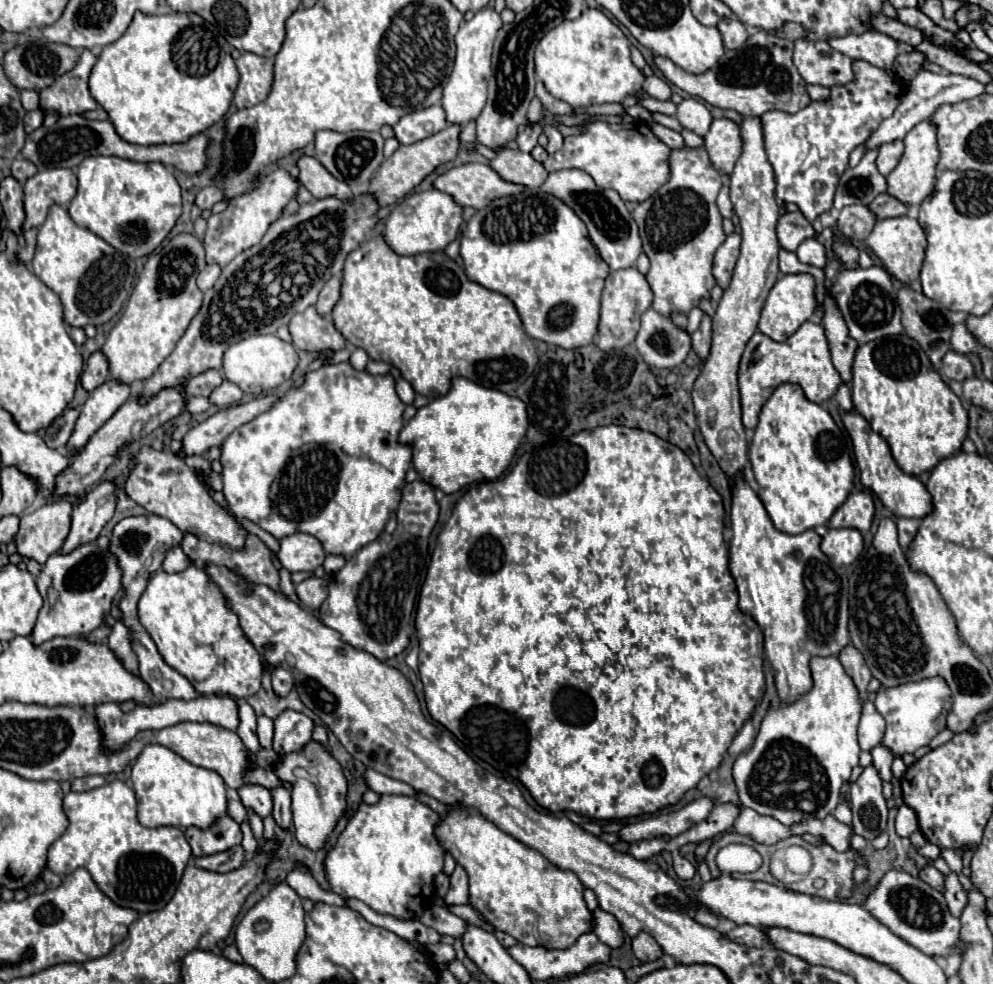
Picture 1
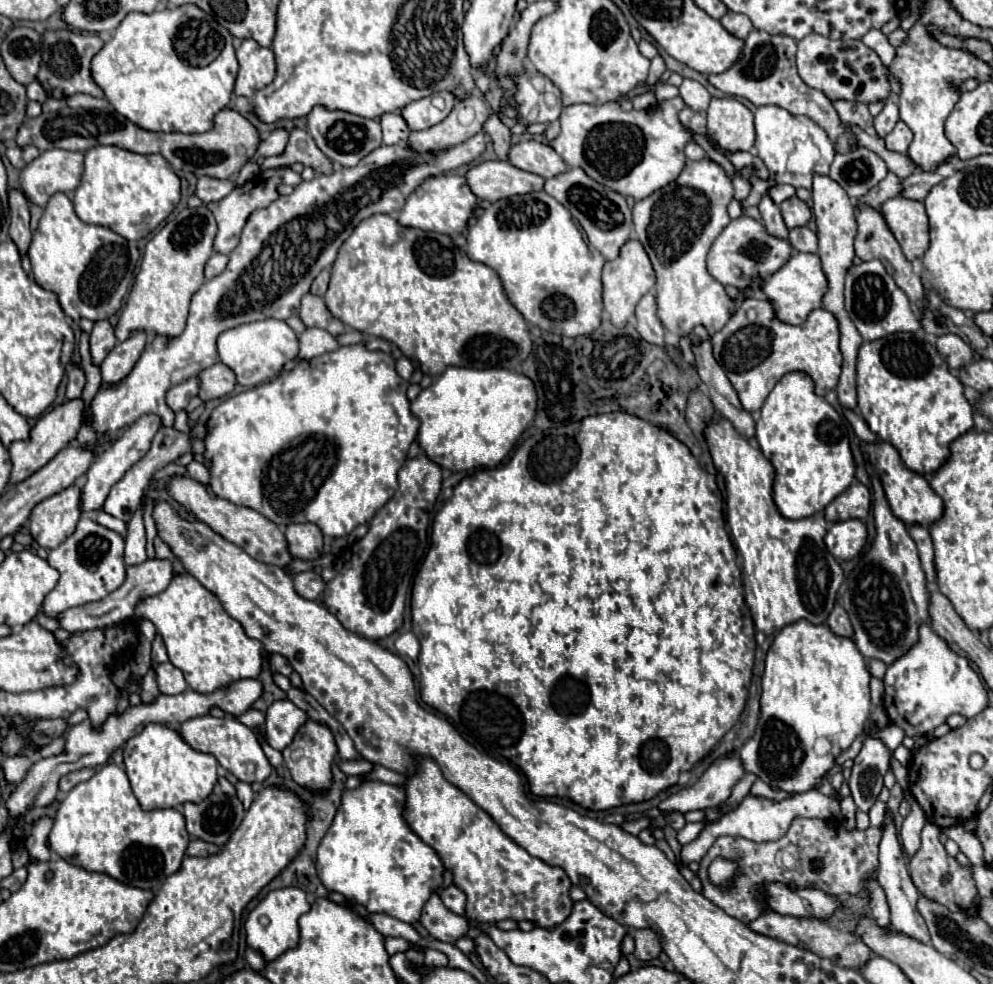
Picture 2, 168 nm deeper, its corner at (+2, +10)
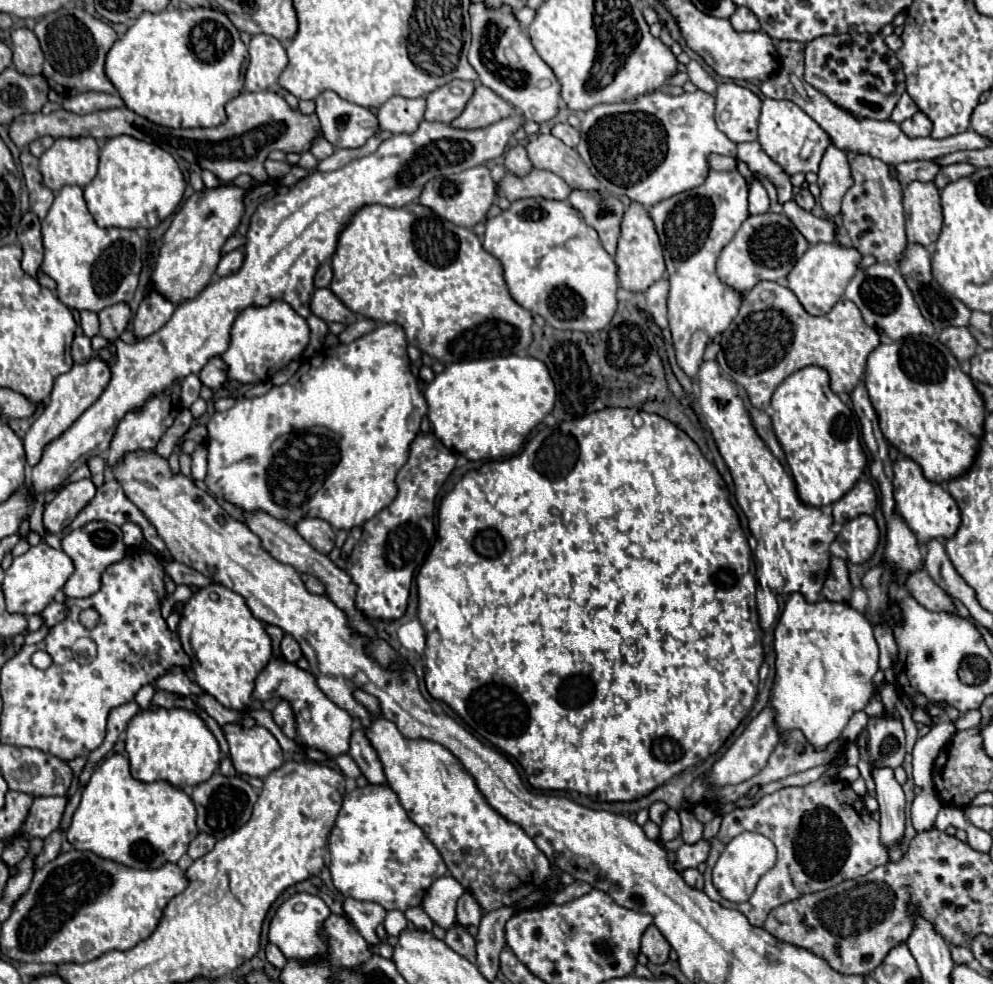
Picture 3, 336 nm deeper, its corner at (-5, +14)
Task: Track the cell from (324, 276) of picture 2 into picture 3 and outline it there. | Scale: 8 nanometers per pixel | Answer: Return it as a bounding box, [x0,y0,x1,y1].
[315,262,333,288]

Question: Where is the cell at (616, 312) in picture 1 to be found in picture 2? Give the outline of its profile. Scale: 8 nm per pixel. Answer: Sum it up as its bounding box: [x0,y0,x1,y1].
[602,238,656,328]

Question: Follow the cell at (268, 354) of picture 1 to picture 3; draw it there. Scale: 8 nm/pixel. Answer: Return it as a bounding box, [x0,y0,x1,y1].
[221,300,309,382]

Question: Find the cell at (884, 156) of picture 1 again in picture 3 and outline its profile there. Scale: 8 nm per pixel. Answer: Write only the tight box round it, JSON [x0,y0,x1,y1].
[901,112,931,138]

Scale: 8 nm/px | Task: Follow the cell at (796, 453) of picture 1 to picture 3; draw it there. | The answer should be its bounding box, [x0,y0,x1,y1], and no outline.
[771,366,867,508]

